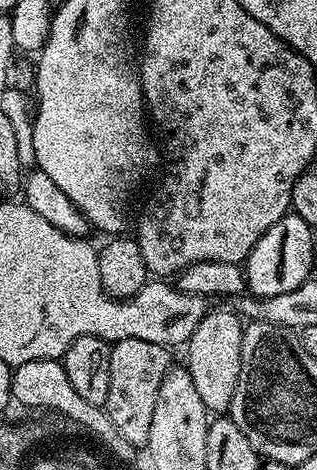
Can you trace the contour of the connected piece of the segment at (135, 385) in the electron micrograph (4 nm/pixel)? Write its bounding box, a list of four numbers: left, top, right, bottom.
[103,338,171,446]

